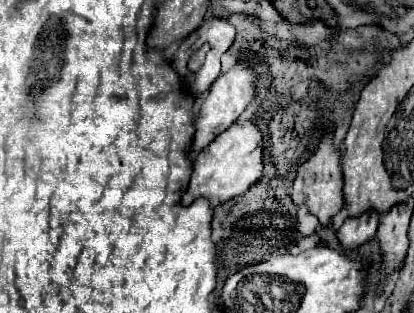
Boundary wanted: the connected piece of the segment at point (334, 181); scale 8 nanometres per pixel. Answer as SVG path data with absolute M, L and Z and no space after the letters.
M327 135L319 149L315 151L315 155L303 163L297 171L295 183L293 183L293 203L297 207L305 205L309 209L309 213L313 213L315 217L319 217L321 225L329 225L333 221L333 217L341 211L343 207L343 193L341 193L341 185L343 185L343 177L341 177L341 167L339 167L339 153L333 145L333 135Z

